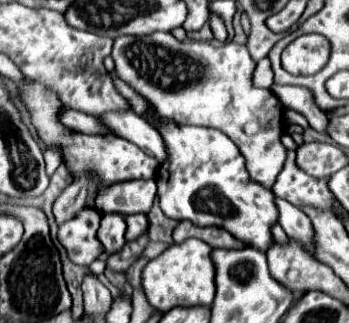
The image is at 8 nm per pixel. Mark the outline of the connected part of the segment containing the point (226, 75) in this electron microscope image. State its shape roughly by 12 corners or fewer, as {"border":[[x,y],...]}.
{"border":[[117,37],[115,75],[161,117],[229,135],[271,189],[285,107],[247,45]]}

